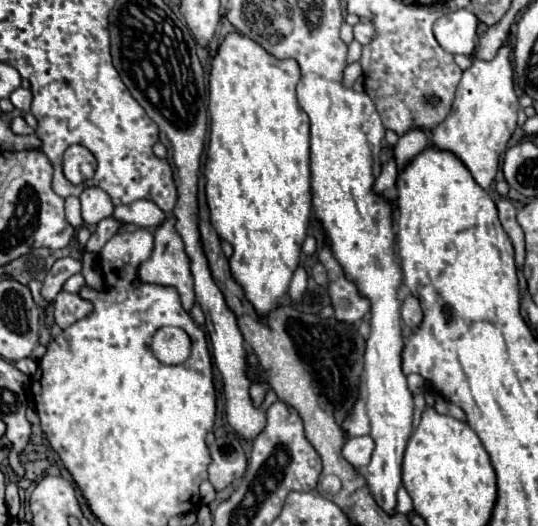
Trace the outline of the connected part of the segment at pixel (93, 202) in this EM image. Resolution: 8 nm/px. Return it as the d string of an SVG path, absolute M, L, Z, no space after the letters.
M87 187L79 199L81 199L81 215L87 225L99 223L101 219L111 217L113 213L111 197L99 187Z

